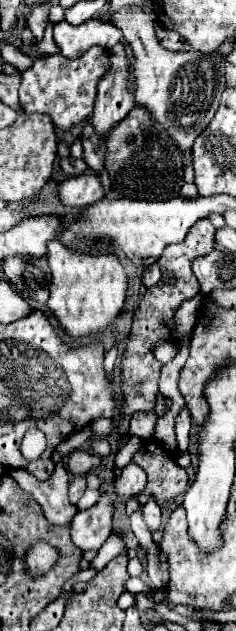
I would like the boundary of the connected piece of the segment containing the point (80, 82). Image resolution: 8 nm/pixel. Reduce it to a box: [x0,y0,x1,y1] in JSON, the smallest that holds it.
[19,46,109,130]

